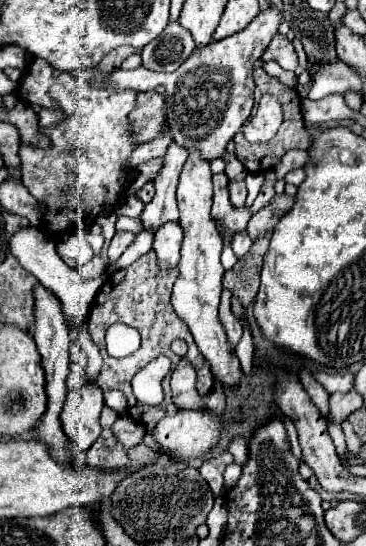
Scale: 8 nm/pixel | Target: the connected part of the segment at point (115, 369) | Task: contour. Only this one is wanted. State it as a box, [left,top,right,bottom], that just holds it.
[89,250,213,396]

